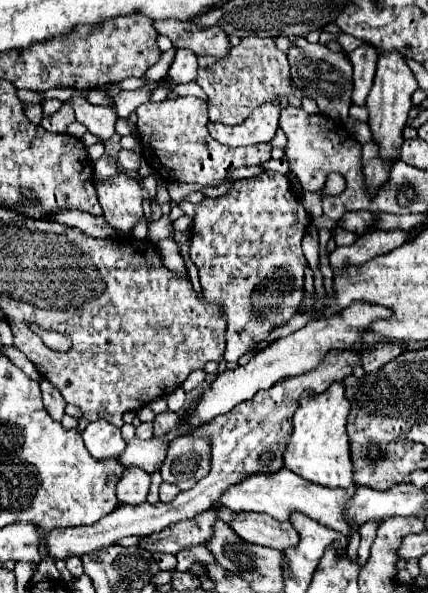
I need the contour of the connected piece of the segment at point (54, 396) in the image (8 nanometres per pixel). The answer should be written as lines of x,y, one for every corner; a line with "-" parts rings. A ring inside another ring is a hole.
41,379
41,393
43,393
43,403
45,403
45,409
49,411
49,415
57,421
61,421
63,413
65,413
65,399
63,395
57,391
57,387
53,387
47,379

